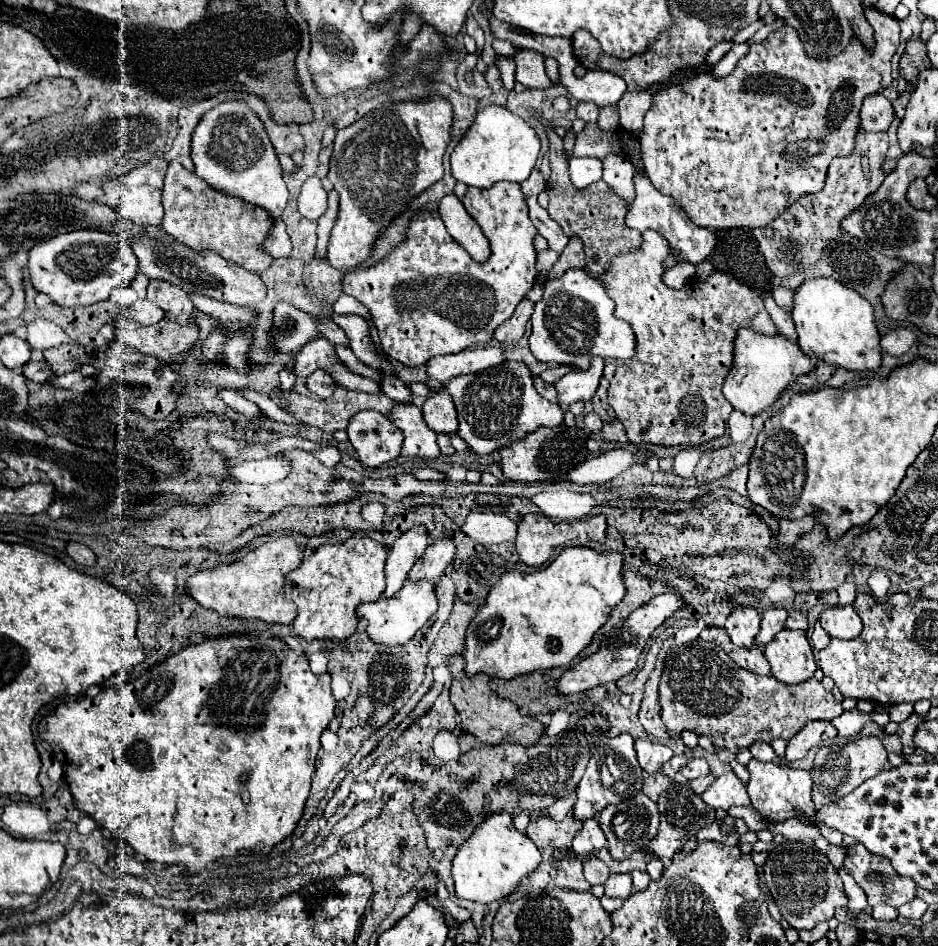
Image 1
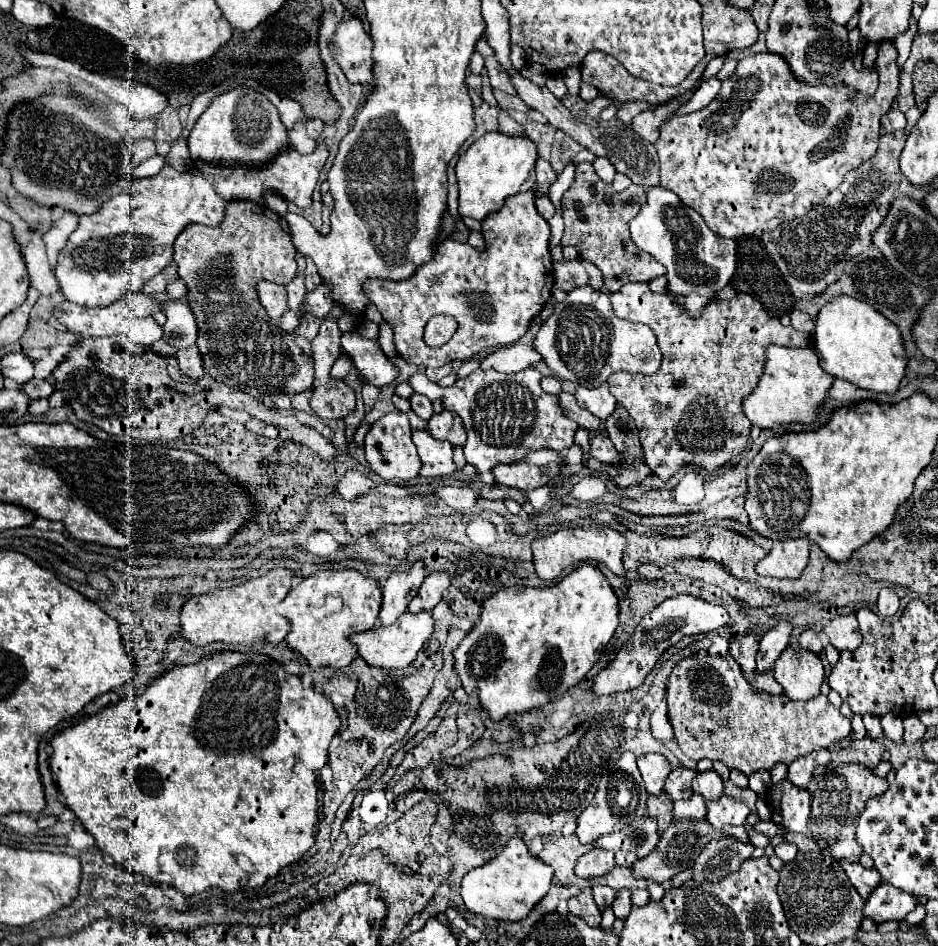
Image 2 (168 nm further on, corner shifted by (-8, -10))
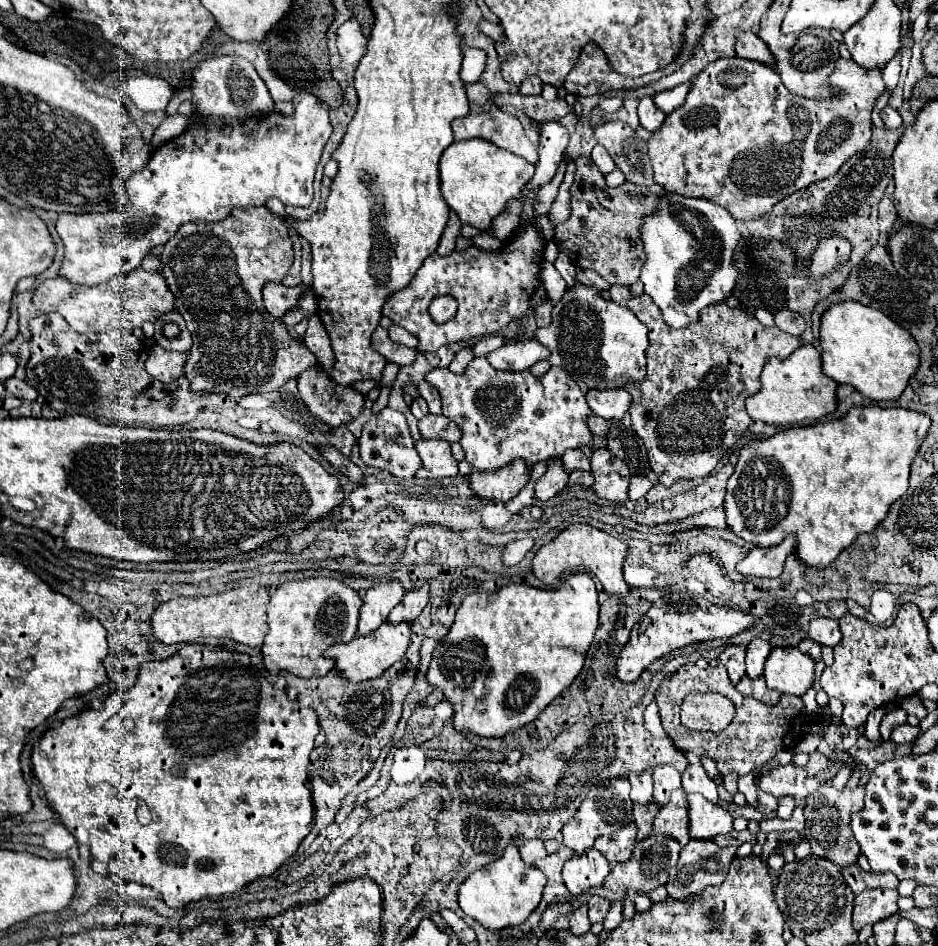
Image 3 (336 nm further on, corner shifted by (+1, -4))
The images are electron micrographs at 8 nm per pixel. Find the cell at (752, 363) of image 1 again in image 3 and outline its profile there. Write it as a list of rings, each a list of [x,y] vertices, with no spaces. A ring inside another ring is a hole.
[[[804,344],[794,350],[786,360],[770,358],[760,374],[762,390],[746,400],[746,410],[752,420],[760,420],[774,426],[798,424],[804,420],[818,420],[836,410],[838,382],[830,380],[822,372],[822,356],[812,344]]]

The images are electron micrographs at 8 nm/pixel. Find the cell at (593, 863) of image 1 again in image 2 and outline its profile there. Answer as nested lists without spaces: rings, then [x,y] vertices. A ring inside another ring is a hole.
[[[593,886],[593,898],[595,898],[595,904],[599,908],[611,906],[615,896],[617,896],[617,892],[611,886]]]

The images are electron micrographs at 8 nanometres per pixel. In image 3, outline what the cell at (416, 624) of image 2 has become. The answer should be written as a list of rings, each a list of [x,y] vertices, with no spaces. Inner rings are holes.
[[[384,622],[378,630],[374,630],[368,636],[356,636],[348,644],[334,644],[334,646],[330,646],[324,652],[324,656],[336,660],[334,670],[344,680],[364,682],[364,680],[372,680],[372,678],[382,676],[382,672],[386,668],[390,668],[394,662],[398,662],[404,656],[406,648],[408,648],[408,640],[410,640],[410,624],[408,622],[402,622],[402,624]]]

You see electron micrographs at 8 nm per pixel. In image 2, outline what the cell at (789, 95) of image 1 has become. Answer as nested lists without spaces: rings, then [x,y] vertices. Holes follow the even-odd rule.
[[[883,42],[877,50],[879,88],[875,96],[863,98],[847,86],[807,86],[791,74],[791,66],[779,54],[763,52],[743,58],[737,70],[723,80],[719,98],[699,112],[677,114],[661,124],[661,136],[655,142],[661,164],[661,186],[673,190],[683,204],[695,208],[723,238],[751,236],[775,230],[779,224],[809,214],[835,190],[843,176],[875,156],[881,136],[879,118],[891,110],[899,94],[897,48]]]

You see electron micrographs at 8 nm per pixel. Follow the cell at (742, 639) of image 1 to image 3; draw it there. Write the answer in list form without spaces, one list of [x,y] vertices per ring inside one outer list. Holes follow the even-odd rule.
[[[728,646],[720,658],[718,658],[726,670],[728,670],[728,678],[730,678],[730,684],[738,684],[738,680],[744,676],[744,650],[740,646]]]

